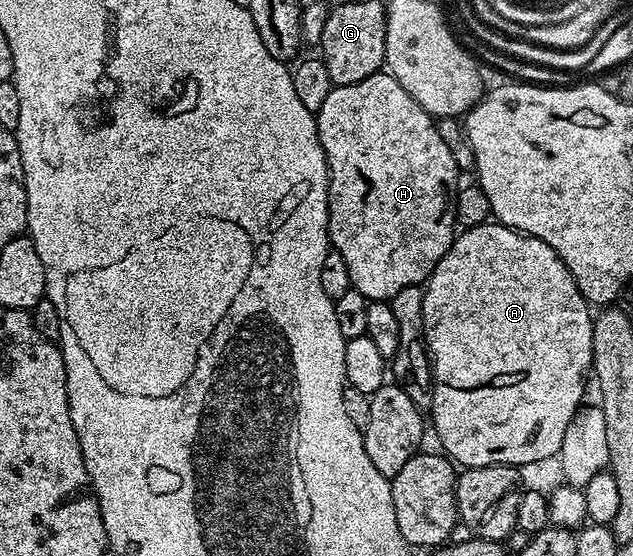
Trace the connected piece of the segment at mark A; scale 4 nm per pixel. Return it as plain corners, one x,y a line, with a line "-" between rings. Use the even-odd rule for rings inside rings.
490,220
484,226
471,226
462,229
460,233
454,237
451,248
443,256
443,260
439,260
439,264
433,269
432,274
429,275
427,281
424,283
423,289
425,295
423,296
423,328
425,329
425,344
429,348
429,357
431,359
431,374
433,387
433,408
431,411
431,430
437,433
437,438
441,441
440,449
458,467
468,468
471,466
515,466
518,468
526,468
525,466
533,466
536,462
545,462
548,458
556,459
561,452
561,445
563,444
563,436
567,436
567,428
571,424
571,420
577,411
581,409
584,403
585,385
587,379
590,377
593,369
592,362
592,328
594,315
589,314
591,311
590,303
586,302
585,297
579,292
579,288
575,284
575,280
571,276
571,272
563,264
563,260
559,260
559,256
555,252
555,248
551,248
547,244
543,244
543,240
532,238
530,234
523,234
519,230
512,230
510,226
502,226
496,221

